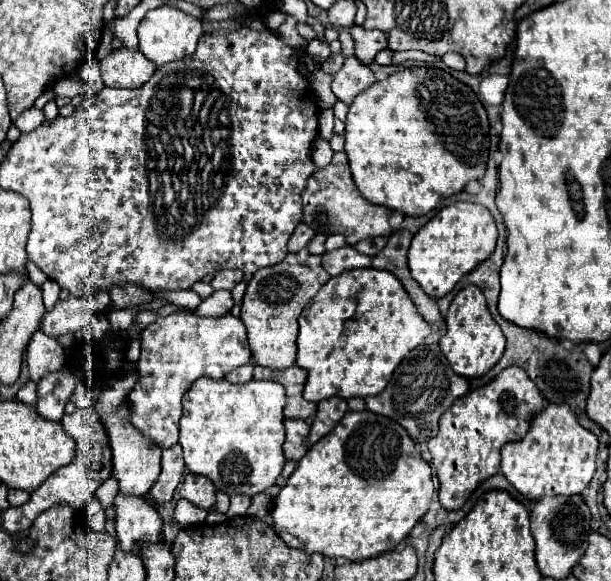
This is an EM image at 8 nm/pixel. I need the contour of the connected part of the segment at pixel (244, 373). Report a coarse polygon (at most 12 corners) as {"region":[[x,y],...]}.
{"region":[[253,362],[227,374],[233,384],[245,384],[253,378]]}

